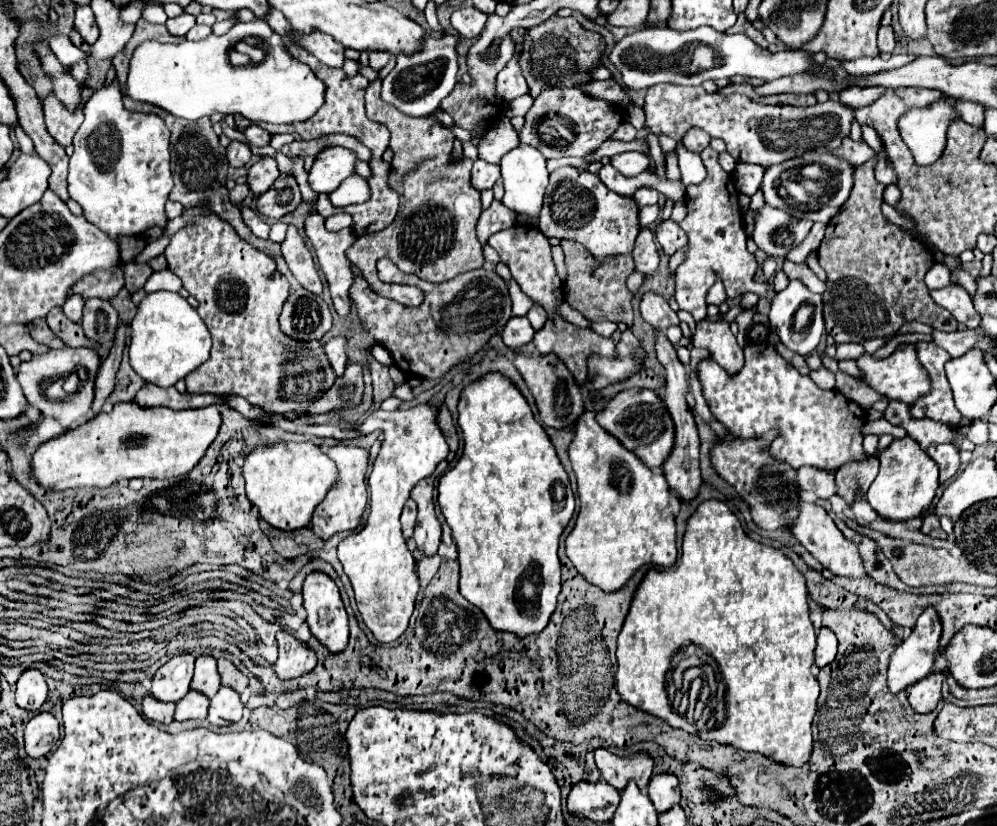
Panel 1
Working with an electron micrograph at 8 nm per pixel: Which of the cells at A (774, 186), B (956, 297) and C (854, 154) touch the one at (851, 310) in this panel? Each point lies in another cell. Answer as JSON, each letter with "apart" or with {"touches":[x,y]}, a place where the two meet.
{"A":{"touches":[847,196]},"B":{"touches":[942,307]},"C":{"touches":[865,161]}}

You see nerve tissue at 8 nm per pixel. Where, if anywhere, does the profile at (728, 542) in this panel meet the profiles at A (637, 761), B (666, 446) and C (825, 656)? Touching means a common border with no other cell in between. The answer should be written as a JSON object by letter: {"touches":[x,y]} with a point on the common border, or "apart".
{"A":"apart","B":"apart","C":{"touches":[814,648]}}

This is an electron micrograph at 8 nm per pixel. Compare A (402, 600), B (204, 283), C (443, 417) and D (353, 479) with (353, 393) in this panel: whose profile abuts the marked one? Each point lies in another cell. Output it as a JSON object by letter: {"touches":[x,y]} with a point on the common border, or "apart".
{"A":{"touches":[315,413]},"B":{"touches":[318,397]},"C":"apart","D":"apart"}

